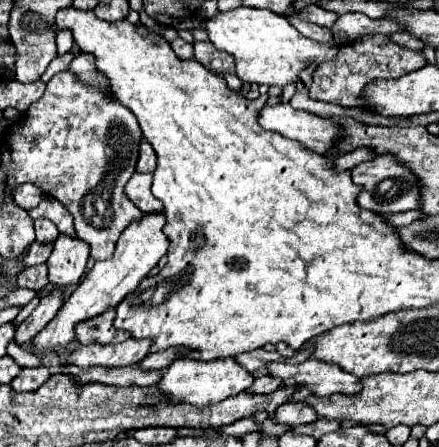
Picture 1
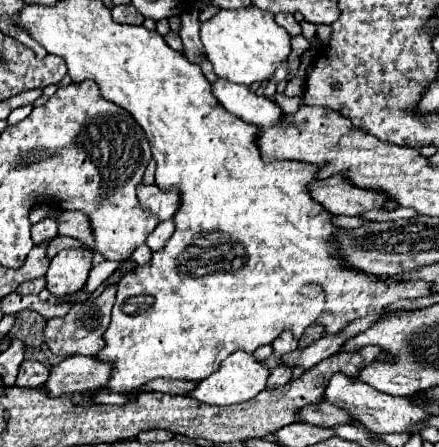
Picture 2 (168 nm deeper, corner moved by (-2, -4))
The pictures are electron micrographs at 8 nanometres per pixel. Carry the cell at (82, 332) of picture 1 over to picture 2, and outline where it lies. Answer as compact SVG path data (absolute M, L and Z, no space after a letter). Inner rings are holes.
M108 286L96 298L92 298L88 302L74 304L66 316L48 320L46 326L44 326L44 332L42 332L44 344L56 356L72 356L72 354L92 356L92 354L96 354L96 350L100 350L104 346L102 334L104 334L104 330L110 324L110 312L112 312L112 306L114 306L114 298L116 298L116 288ZM86 348L92 348L92 350L86 350Z

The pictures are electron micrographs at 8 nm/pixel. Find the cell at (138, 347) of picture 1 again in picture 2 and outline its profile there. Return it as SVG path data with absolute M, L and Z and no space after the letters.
M66 356L60 364L52 366L48 382L42 386L48 396L64 396L90 392L104 386L110 378L110 364L90 356Z

